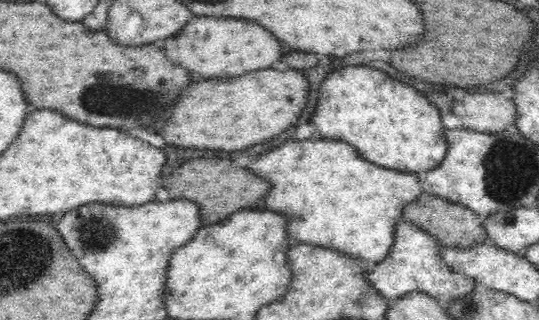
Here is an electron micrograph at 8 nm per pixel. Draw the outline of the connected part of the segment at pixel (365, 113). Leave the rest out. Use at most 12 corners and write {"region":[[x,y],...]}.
{"region":[[374,67],[324,81],[321,139],[422,174],[448,144],[442,113]]}

